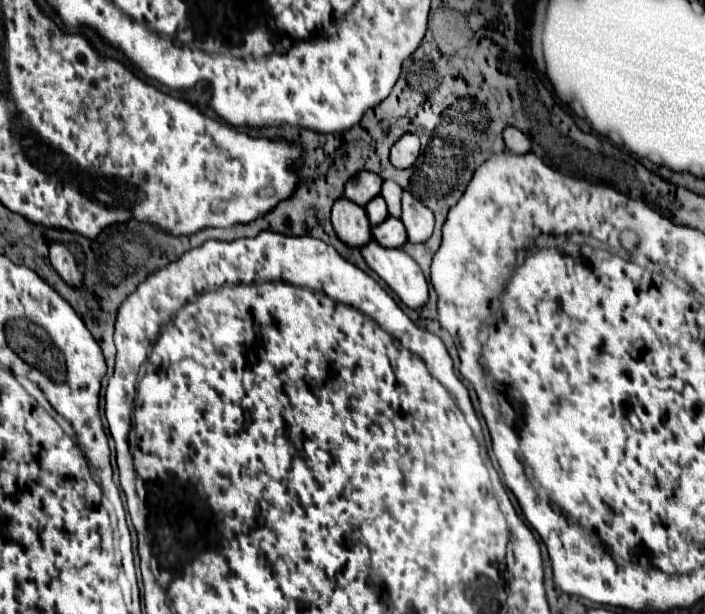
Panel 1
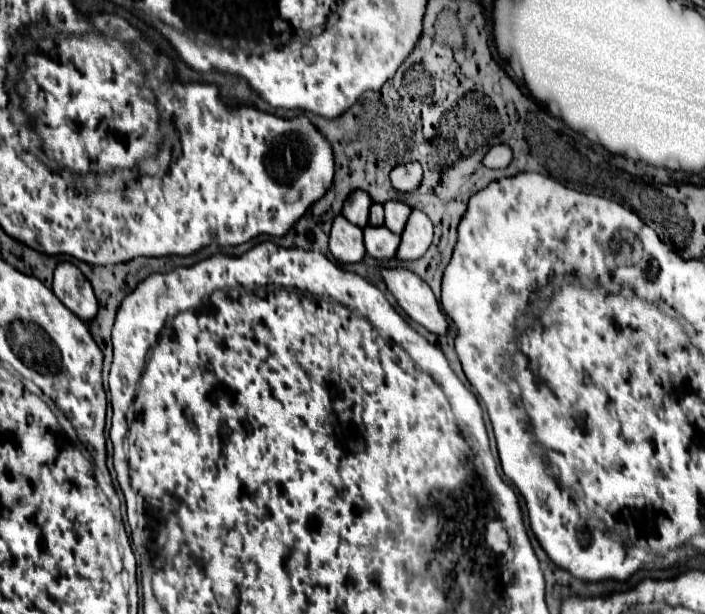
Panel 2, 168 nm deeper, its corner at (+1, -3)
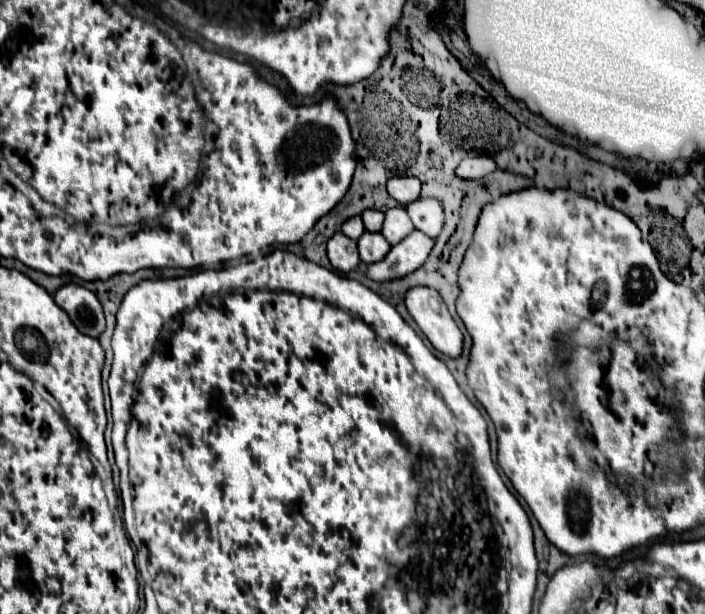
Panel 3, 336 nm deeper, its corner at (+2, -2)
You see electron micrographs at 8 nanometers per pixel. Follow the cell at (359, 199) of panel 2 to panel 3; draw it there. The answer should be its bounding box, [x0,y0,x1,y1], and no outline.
[341,216,365,240]

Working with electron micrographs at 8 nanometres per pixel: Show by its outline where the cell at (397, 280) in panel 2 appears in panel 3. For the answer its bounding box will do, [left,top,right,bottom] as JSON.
[405,286,463,358]

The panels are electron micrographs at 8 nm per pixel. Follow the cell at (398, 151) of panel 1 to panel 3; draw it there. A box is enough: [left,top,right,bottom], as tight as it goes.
[387,176,421,204]

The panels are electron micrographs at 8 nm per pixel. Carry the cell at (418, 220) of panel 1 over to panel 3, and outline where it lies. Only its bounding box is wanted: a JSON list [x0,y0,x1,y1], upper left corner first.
[367,230,433,282]

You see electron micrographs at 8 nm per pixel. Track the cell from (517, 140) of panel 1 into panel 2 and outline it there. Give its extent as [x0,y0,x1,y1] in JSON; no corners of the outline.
[482,145,512,169]

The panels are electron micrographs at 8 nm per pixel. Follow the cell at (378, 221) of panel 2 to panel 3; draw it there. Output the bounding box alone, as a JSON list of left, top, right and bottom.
[361,210,383,232]

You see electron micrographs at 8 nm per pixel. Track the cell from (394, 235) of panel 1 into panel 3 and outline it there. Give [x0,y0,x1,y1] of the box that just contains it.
[357,232,391,264]

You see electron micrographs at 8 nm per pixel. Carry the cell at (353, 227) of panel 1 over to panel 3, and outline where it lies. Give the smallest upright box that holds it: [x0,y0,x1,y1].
[327,232,359,272]

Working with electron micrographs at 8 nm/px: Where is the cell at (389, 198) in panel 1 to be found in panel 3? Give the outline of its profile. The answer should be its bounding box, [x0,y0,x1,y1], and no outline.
[381,208,415,246]

